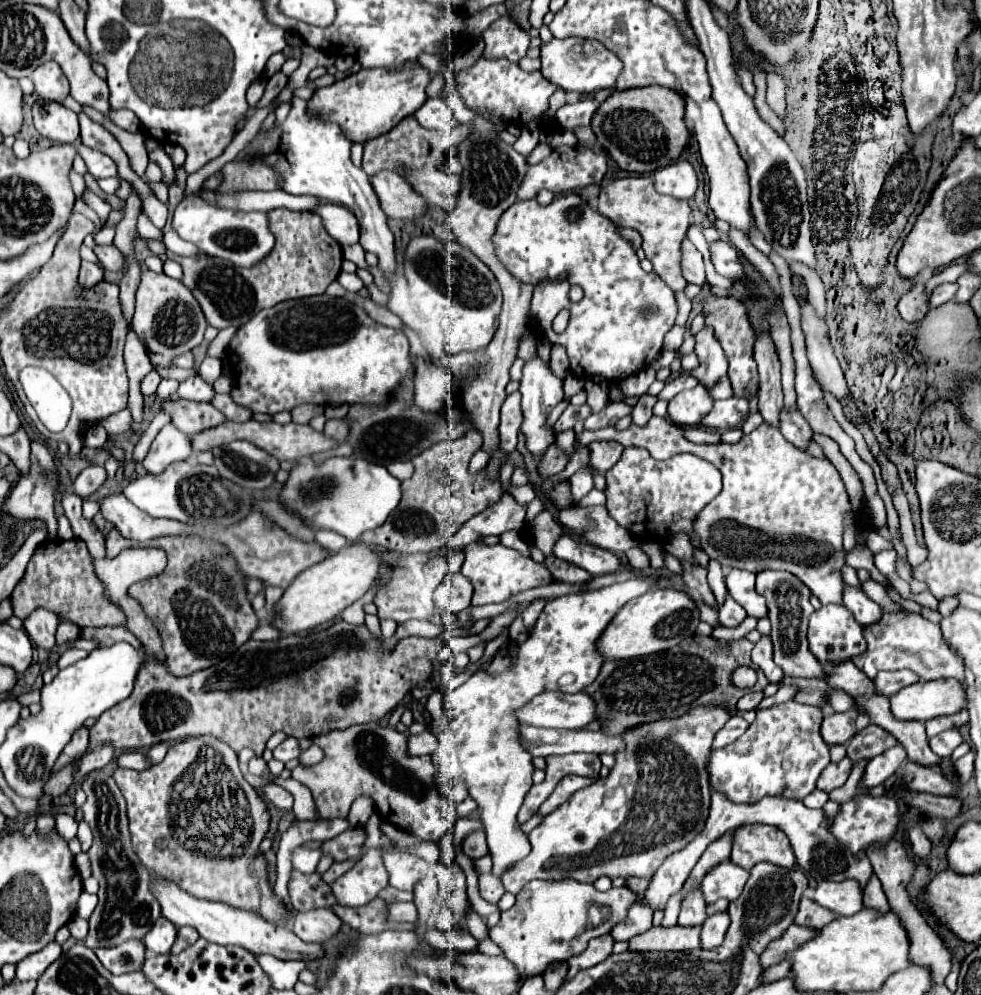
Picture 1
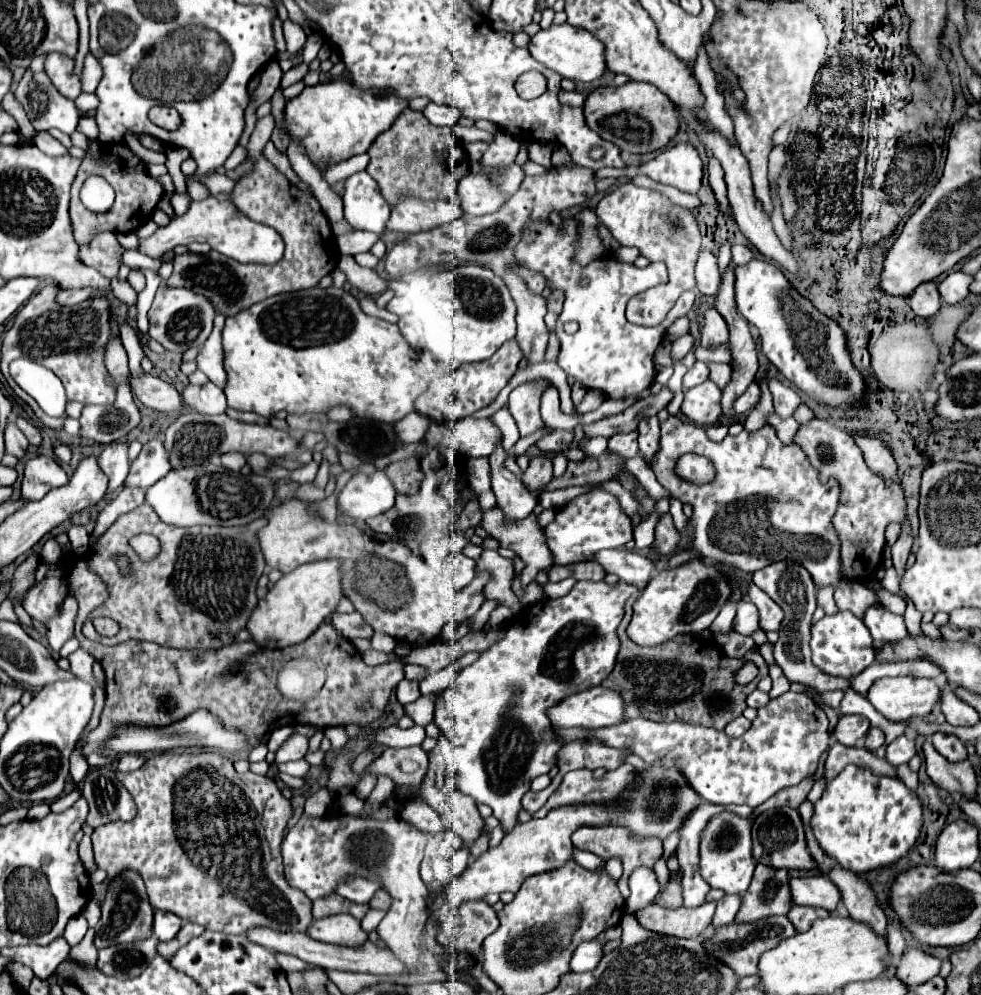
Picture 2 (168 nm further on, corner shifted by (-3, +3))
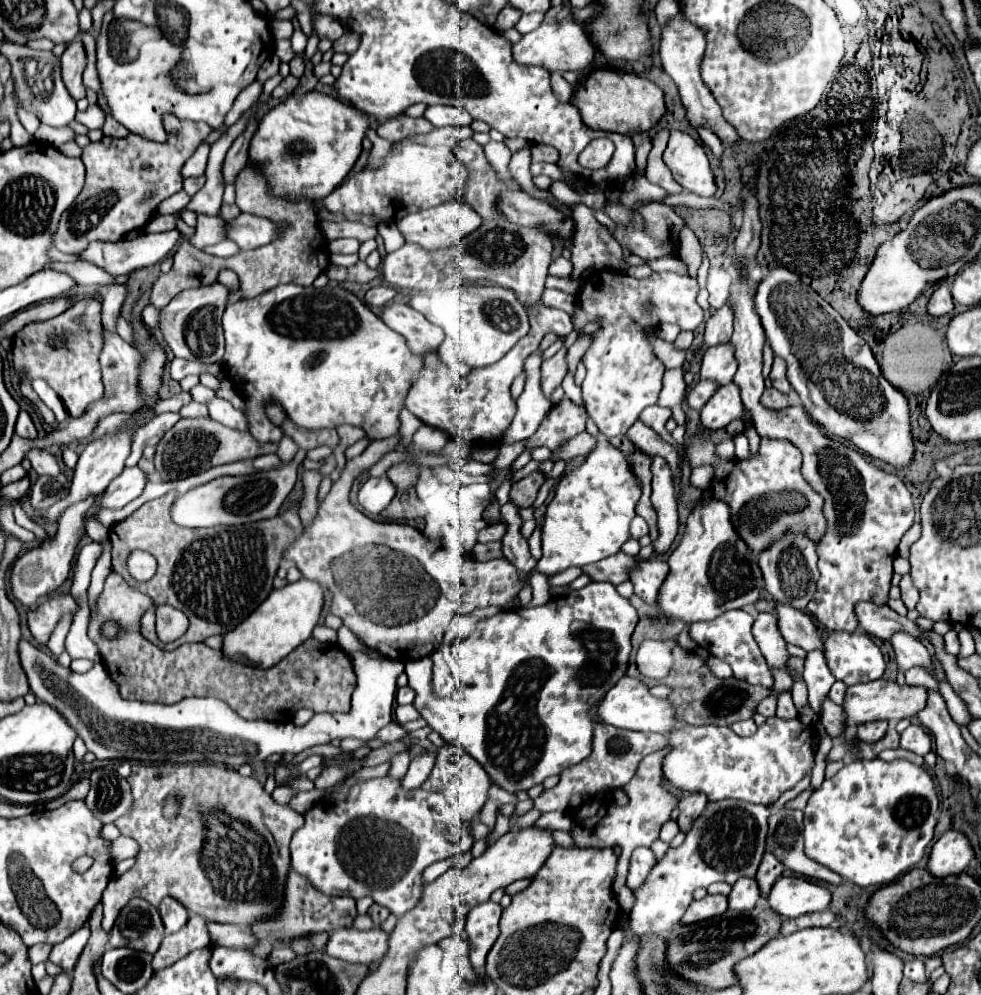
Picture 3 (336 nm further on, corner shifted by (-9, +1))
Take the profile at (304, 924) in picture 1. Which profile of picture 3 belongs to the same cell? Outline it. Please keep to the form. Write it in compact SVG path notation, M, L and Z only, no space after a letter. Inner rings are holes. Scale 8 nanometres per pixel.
M339 928L331 934L327 954L345 962L373 964L381 962L387 954L387 940L389 934L381 928L373 928L367 932L355 928Z

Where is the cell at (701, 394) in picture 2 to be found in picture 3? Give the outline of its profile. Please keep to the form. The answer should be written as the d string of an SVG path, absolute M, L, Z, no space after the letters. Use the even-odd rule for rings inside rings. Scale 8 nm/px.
M727 384L721 386L711 400L707 400L707 404L701 410L701 422L705 428L709 430L719 430L725 428L731 420L743 420L745 428L751 426L751 422L743 416L743 402L739 396L739 386L737 384Z

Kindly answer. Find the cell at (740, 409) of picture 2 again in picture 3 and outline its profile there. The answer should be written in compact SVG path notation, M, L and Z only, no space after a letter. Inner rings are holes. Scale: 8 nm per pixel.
M767 388L763 398L761 398L763 406L765 408L773 408L773 410L779 410L779 408L787 408L791 406L791 400L789 400L789 394L783 394L779 392L777 388Z

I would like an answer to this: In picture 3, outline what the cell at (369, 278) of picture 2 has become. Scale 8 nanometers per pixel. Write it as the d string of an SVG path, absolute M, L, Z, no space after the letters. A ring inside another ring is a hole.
M387 284L373 286L373 288L367 290L367 294L365 294L365 302L367 302L369 306L381 308L381 306L389 304L389 302L395 298L395 294L397 294L397 290L395 290L393 286L387 286Z

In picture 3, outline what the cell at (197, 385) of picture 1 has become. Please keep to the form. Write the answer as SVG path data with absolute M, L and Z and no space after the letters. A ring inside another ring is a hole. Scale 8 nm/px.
M215 398L213 402L209 402L209 414L213 420L221 422L223 426L241 430L241 432L249 432L249 424L247 424L247 416L239 410L235 410L227 400L223 398Z

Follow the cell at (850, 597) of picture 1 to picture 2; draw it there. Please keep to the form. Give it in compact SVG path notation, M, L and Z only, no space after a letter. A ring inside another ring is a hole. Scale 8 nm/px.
M869 606L863 622L877 642L895 642L907 634L903 616L893 614L881 606Z

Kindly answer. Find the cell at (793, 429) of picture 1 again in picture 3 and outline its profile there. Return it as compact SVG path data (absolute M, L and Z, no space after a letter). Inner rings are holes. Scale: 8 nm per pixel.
M775 356L773 358L773 366L771 366L771 374L769 374L773 386L781 392L789 392L791 390L791 384L787 380L787 364L783 364L783 358Z

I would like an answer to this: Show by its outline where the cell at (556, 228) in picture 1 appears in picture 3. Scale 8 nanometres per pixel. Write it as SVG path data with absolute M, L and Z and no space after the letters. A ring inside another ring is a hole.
M601 270L581 286L577 296L579 306L573 316L575 330L581 330L583 324L593 320L601 322L601 330L595 332L595 340L583 356L587 376L581 390L587 414L605 436L623 436L637 422L643 408L657 404L665 366L655 358L645 336L661 322L695 330L705 316L697 304L697 294L697 280L675 272L653 272L651 278L635 280L623 272Z

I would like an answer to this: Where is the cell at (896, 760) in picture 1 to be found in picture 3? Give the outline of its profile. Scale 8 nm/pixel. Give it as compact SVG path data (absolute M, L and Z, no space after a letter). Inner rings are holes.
M911 724L901 732L901 748L925 756L931 750L931 736L917 724Z

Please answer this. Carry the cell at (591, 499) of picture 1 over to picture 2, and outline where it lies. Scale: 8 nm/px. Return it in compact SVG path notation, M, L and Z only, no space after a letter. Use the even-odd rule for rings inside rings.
M591 490L557 510L555 520L545 528L547 546L553 552L555 564L573 564L591 560L597 550L621 548L633 538L633 524L623 514L615 496L603 490Z

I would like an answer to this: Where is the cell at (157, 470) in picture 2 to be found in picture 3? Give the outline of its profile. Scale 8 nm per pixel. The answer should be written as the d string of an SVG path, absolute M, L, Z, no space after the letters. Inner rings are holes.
M139 466L125 468L125 470L107 486L107 492L101 494L99 508L119 510L119 508L127 506L131 500L135 500L135 498L143 492L145 484L147 484L147 476L145 476L145 472L139 470Z

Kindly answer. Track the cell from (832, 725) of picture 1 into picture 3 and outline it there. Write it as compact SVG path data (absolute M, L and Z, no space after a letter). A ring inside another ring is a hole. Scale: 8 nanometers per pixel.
M869 722L869 724L861 724L859 728L857 728L857 738L861 740L861 742L869 742L869 744L873 744L873 742L877 742L877 740L881 740L883 738L883 734L887 732L887 722Z

